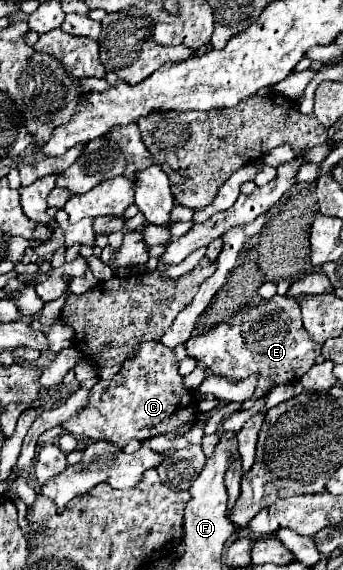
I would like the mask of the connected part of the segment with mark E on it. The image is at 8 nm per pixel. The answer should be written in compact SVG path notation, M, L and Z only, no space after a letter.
M253 295L233 317L229 317L215 329L209 329L195 337L191 335L185 347L191 349L189 353L197 357L203 367L209 367L213 375L225 377L229 381L241 381L251 375L259 375L253 397L241 403L243 411L251 409L253 403L265 397L275 385L299 381L321 355L321 345L311 341L303 329L299 303L281 295L275 295L271 299Z

